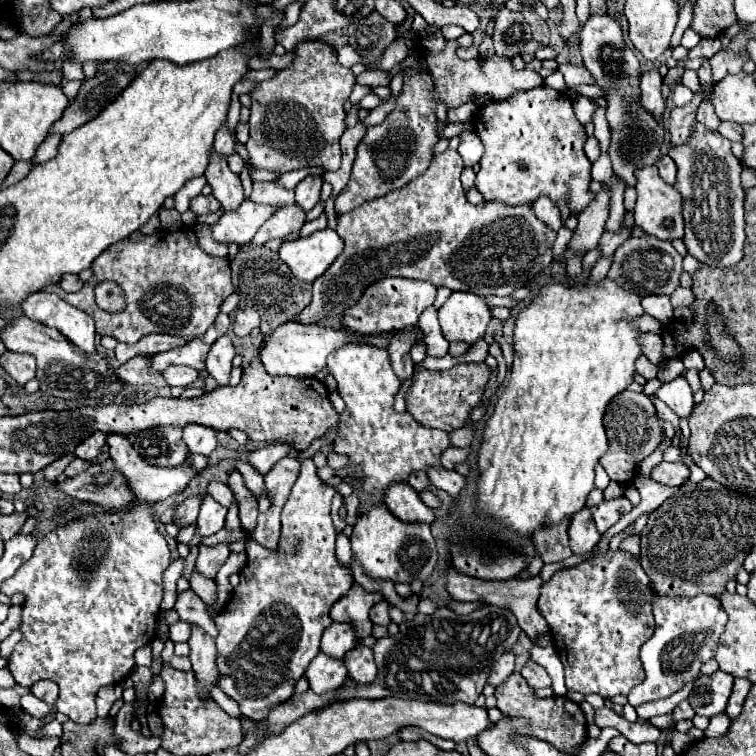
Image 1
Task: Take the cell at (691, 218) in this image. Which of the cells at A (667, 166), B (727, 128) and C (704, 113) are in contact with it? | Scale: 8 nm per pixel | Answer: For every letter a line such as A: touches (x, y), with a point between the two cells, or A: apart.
A: touches (675, 165)
B: touches (723, 136)
C: touches (705, 126)

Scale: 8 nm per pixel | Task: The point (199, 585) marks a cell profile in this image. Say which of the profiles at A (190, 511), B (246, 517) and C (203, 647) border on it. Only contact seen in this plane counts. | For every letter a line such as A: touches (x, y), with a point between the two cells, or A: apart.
A: apart
B: apart
C: apart

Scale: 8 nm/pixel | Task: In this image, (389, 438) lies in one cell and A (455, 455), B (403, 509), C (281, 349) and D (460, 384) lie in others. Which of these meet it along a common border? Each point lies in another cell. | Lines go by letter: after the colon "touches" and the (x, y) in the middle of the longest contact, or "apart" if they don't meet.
A: touches (441, 454)
B: touches (388, 487)
C: touches (339, 347)
D: touches (425, 425)

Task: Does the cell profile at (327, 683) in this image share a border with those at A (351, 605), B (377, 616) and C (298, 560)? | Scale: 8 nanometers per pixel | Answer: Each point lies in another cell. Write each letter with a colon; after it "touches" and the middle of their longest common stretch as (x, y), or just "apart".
A: apart
B: apart
C: touches (310, 663)

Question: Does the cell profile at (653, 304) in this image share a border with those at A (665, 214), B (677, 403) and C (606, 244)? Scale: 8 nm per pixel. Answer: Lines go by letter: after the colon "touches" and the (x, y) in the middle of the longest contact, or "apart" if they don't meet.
A: apart
B: apart
C: apart

